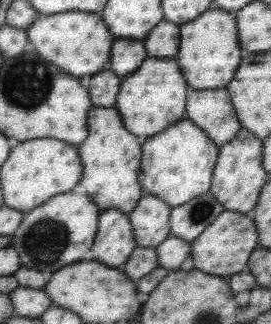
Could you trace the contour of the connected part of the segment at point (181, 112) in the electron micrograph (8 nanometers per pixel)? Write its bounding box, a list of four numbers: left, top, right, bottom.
[113,57,187,139]

